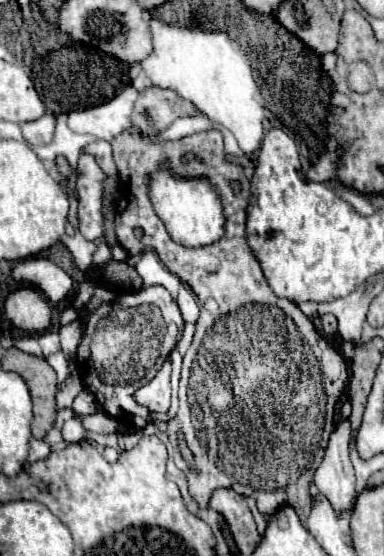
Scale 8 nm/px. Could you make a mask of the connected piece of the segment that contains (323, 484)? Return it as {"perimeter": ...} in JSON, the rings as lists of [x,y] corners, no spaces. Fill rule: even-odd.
{"perimeter":[[[345,420],[331,434],[323,462],[315,472],[315,486],[331,502],[337,514],[353,512],[357,500],[357,478],[349,460],[349,440],[351,426]]]}

